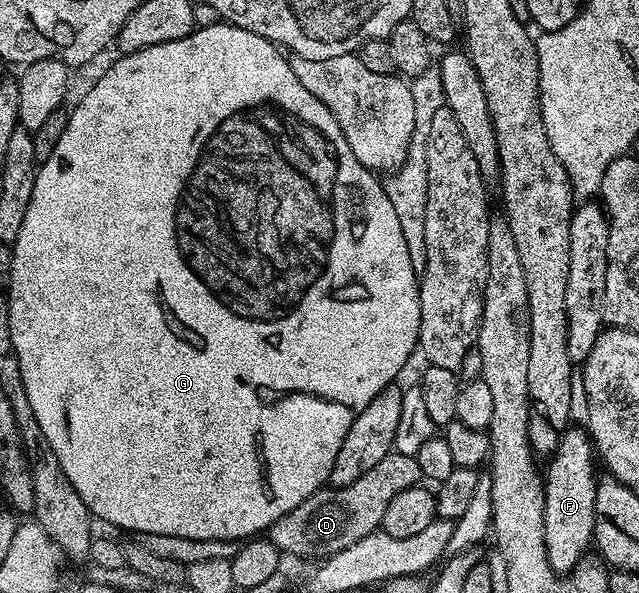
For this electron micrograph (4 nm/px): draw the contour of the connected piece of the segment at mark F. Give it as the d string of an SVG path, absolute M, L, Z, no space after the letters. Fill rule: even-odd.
M568 426L557 445L557 449L551 452L549 456L551 465L547 469L547 475L545 471L543 479L543 540L545 541L547 560L552 571L556 573L570 573L576 567L580 559L588 554L595 533L595 484L597 477L593 475L593 471L595 463L597 467L597 455L593 450L590 435L582 426L575 426Z

